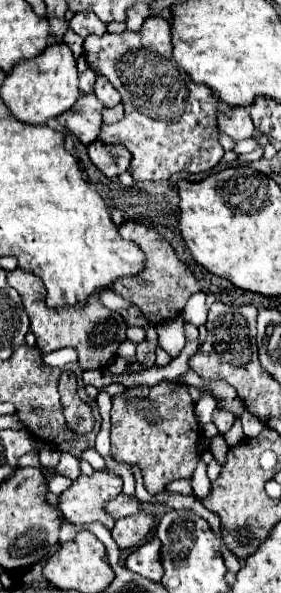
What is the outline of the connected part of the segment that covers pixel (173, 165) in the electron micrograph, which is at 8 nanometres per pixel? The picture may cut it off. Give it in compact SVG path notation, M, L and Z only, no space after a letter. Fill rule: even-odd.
M162 17L146 19L142 31L126 31L122 35L106 33L102 37L90 35L84 39L84 53L88 55L90 67L96 75L104 75L110 83L122 93L122 103L126 103L126 115L114 127L102 127L100 141L108 145L124 145L132 153L128 173L134 181L164 181L178 171L186 173L204 173L210 171L224 155L224 149L218 143L218 125L216 125L216 103L214 93L206 85L192 85L192 79L182 71L172 57L172 35L168 21ZM98 59L112 59L112 67L100 63Z

